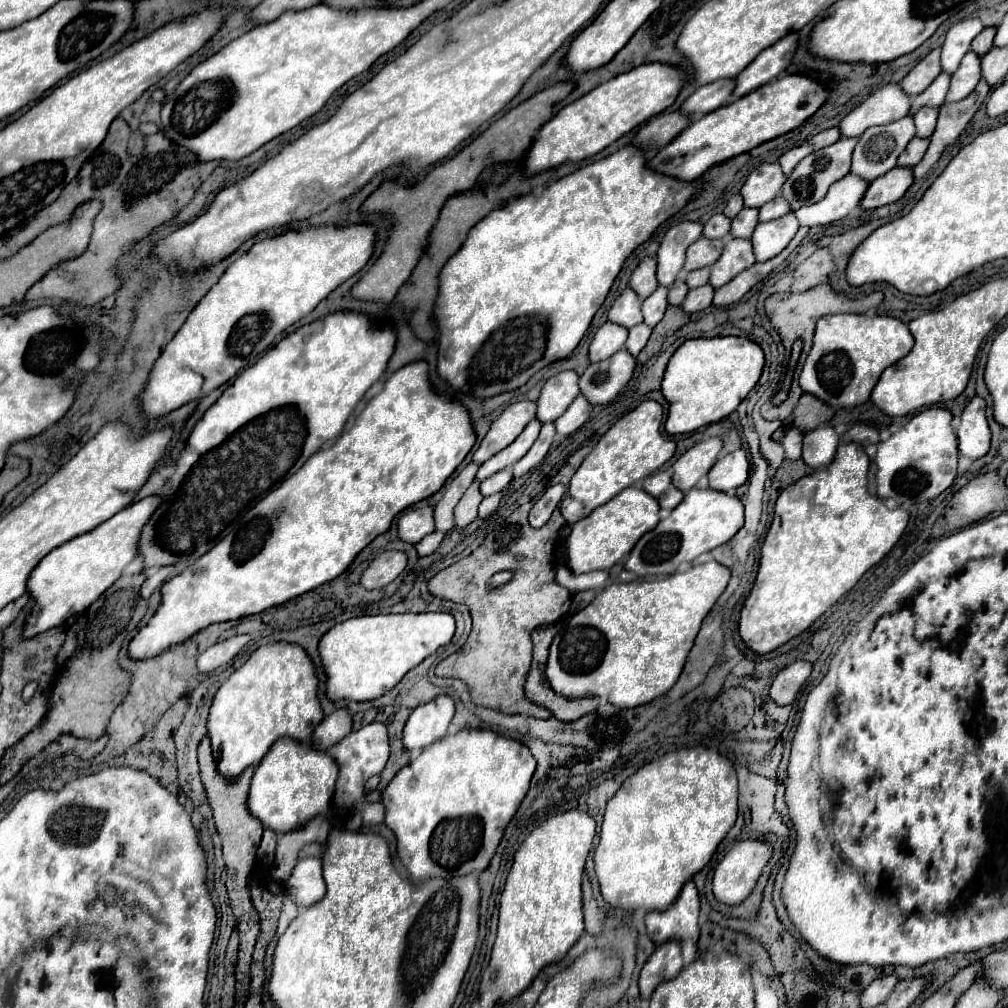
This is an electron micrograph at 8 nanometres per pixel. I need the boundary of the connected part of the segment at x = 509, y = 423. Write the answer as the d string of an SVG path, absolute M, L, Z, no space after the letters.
M523 400L507 406L503 414L491 424L489 432L485 434L481 446L473 454L473 462L483 464L503 448L507 448L527 426L529 420L535 418L535 402Z

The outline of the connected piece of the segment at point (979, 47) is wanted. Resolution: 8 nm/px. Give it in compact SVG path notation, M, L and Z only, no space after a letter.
M989 26L989 28L983 28L983 32L973 40L973 50L979 54L979 56L983 56L983 54L987 54L989 52L989 48L993 46L993 38L995 38L995 32L997 32L997 28L995 26Z

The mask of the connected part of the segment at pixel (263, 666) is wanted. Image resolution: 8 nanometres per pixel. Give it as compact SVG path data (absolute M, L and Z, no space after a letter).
M287 642L257 648L249 660L221 684L209 710L207 736L217 772L227 782L235 782L249 766L259 766L279 738L307 742L321 718L315 668L303 648Z

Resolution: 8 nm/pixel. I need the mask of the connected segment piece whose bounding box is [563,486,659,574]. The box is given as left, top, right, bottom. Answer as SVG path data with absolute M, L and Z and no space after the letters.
M629 486L627 490L611 498L607 504L595 508L595 512L591 512L587 518L571 526L571 534L563 544L567 568L573 574L611 568L617 560L629 554L633 544L645 532L653 530L657 522L659 522L659 502L647 492L643 492L639 486Z

